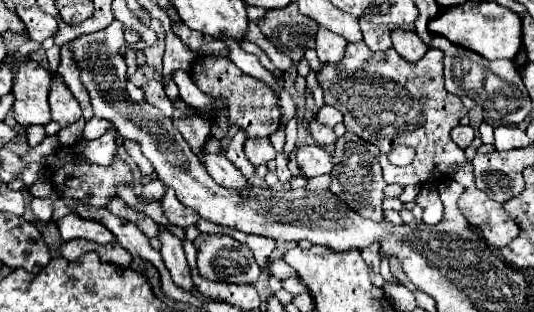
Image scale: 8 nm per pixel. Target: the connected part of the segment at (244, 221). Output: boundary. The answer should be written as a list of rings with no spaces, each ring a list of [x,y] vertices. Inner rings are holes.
[[[114,20],[108,28],[74,38],[70,44],[70,52],[80,70],[80,80],[90,94],[90,102],[94,108],[94,116],[112,120],[116,130],[126,138],[140,144],[142,154],[154,164],[158,178],[176,190],[176,196],[182,204],[196,210],[202,218],[212,220],[216,224],[232,226],[248,234],[266,236],[272,240],[310,240],[316,246],[326,246],[334,252],[344,250],[362,250],[370,244],[378,244],[378,222],[370,218],[362,218],[358,212],[348,208],[338,200],[330,190],[308,192],[306,188],[294,190],[296,210],[292,206],[292,190],[270,190],[254,186],[246,196],[238,196],[238,192],[228,192],[226,188],[214,184],[210,174],[182,138],[182,134],[172,126],[172,118],[160,114],[160,110],[148,102],[136,104],[126,96],[124,76],[126,64],[120,56],[120,48],[124,42],[124,24]],[[296,216],[304,216],[296,218]]]

